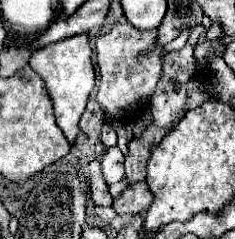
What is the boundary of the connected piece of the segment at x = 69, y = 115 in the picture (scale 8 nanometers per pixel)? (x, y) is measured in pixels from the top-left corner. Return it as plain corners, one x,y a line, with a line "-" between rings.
84,33
78,35
78,37
62,39
58,43
50,43
50,45
46,45
46,47
42,47
42,49
38,49
30,55
30,67
44,81
46,91
48,91
48,95
52,99
52,105
54,105
56,123
64,131
70,145
76,143
78,121
80,121
80,117
86,109
86,101
88,101
90,91
92,91
94,81
96,81
90,55
92,55
90,41
88,41
88,35
84,35

